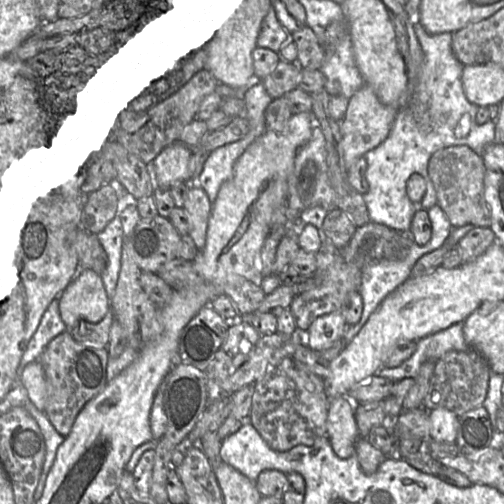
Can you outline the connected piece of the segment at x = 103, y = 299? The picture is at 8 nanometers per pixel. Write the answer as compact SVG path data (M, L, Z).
M78 266L66 286L55 295L59 315L65 325L80 320L99 322L110 311L110 299L101 276Z

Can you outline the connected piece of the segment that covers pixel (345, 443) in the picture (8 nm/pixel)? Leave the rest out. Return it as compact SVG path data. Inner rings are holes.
M347 396L330 400L326 422L326 435L335 454L349 458L355 452L355 443L360 437L354 417L355 404Z

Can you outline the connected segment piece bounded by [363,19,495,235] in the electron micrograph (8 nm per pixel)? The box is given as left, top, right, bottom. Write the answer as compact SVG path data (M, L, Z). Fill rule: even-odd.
M417 19L414 20L413 29L423 52L423 63L415 75L415 84L408 102L404 107L398 109L387 138L363 155L367 161L365 176L369 184L369 189L363 195L363 199L368 209L370 222L383 224L407 235L410 235L411 221L416 210L428 210L437 203L435 188L428 176L428 162L432 154L446 147L464 145L481 156L484 149L495 140L494 121L489 119L484 124L478 125L476 113L479 106L469 102L464 94L461 80L464 65L457 60L452 52L452 33L430 34ZM464 114L469 115L470 130L465 137L457 138L454 129ZM413 173L420 174L426 183L425 194L418 205L414 204L406 193L406 182Z

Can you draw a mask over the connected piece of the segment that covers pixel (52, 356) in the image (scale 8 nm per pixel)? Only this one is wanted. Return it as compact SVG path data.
M64 330L45 346L39 361L43 367L47 397L44 413L57 432L66 437L83 406L107 384L106 366L109 355L106 347L94 347L77 342Z

